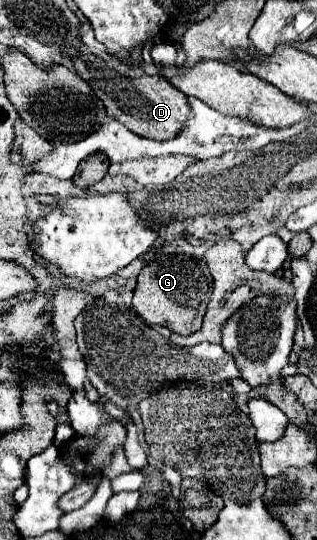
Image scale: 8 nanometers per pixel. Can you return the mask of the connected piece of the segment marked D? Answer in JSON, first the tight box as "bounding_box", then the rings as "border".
{"bounding_box":[74,54,190,140],"border":[[[80,54],[78,58],[74,58],[74,68],[78,70],[78,76],[86,80],[104,102],[108,116],[116,118],[138,136],[152,140],[174,138],[174,134],[182,130],[186,118],[190,116],[190,104],[186,94],[182,94],[160,76],[148,76],[140,66],[132,66],[118,58],[102,60],[94,54]]]}

